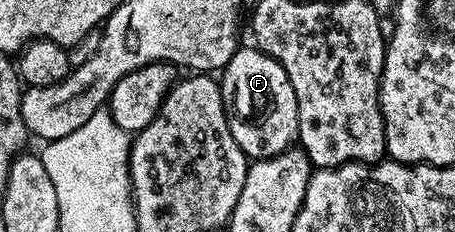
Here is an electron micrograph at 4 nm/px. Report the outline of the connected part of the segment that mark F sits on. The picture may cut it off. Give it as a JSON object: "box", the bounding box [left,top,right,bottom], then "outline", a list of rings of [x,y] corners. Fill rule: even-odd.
{"box":[218,47,300,158],"outline":[[[240,47],[230,63],[224,65],[218,80],[226,119],[230,123],[230,135],[234,135],[234,143],[242,147],[248,158],[273,157],[293,148],[300,135],[298,99],[282,63],[261,49]]]}

